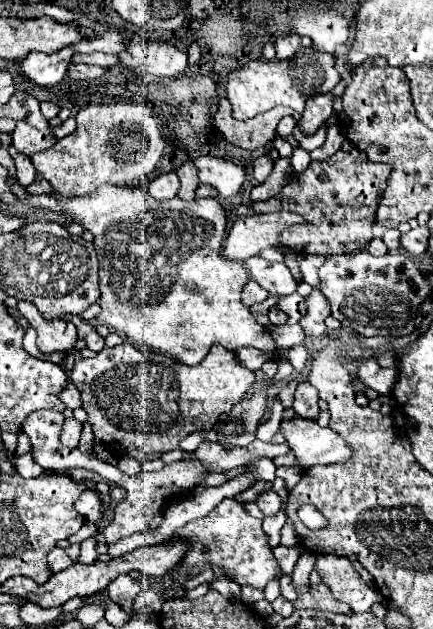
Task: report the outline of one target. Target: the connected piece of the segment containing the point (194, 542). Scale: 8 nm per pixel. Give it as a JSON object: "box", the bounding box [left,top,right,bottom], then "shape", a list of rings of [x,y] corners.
{"box":[173,498,283,590],"shape":[[[225,498],[203,520],[193,520],[179,528],[173,534],[173,540],[181,540],[189,548],[183,556],[183,562],[179,562],[177,566],[179,576],[183,576],[185,580],[197,576],[209,566],[219,566],[237,584],[263,590],[271,580],[279,580],[283,576],[269,546],[269,536],[263,532],[261,520],[253,518],[245,510],[245,504],[237,502],[235,498]]]}

